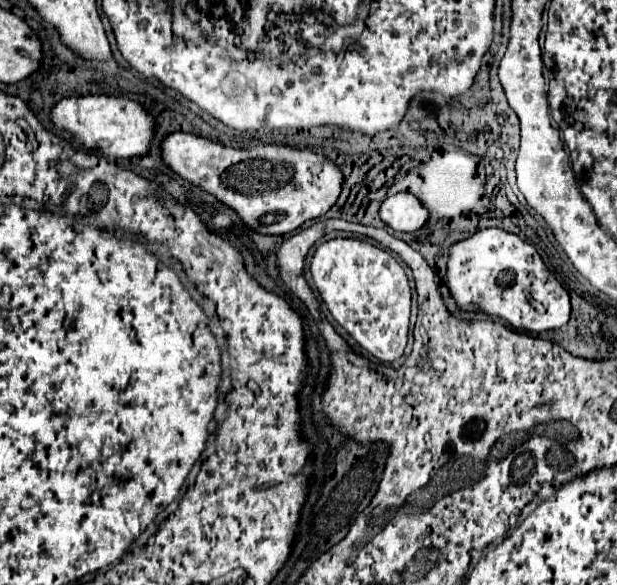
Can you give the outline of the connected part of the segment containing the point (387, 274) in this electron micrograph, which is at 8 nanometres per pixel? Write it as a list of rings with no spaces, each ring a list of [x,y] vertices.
[[[335,237],[317,247],[309,269],[333,319],[365,351],[383,363],[391,363],[403,355],[411,315],[411,291],[403,267],[391,253],[361,239]]]

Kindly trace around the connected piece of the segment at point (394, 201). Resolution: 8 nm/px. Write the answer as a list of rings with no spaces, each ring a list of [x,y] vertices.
[[[395,193],[379,207],[381,221],[393,231],[417,231],[427,221],[427,209],[411,193]]]

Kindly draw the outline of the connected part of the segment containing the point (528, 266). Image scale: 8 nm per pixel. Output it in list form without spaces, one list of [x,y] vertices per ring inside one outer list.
[[[497,227],[481,229],[449,247],[445,285],[463,311],[499,317],[519,331],[559,329],[571,315],[569,293],[547,271],[541,255],[517,235]]]

